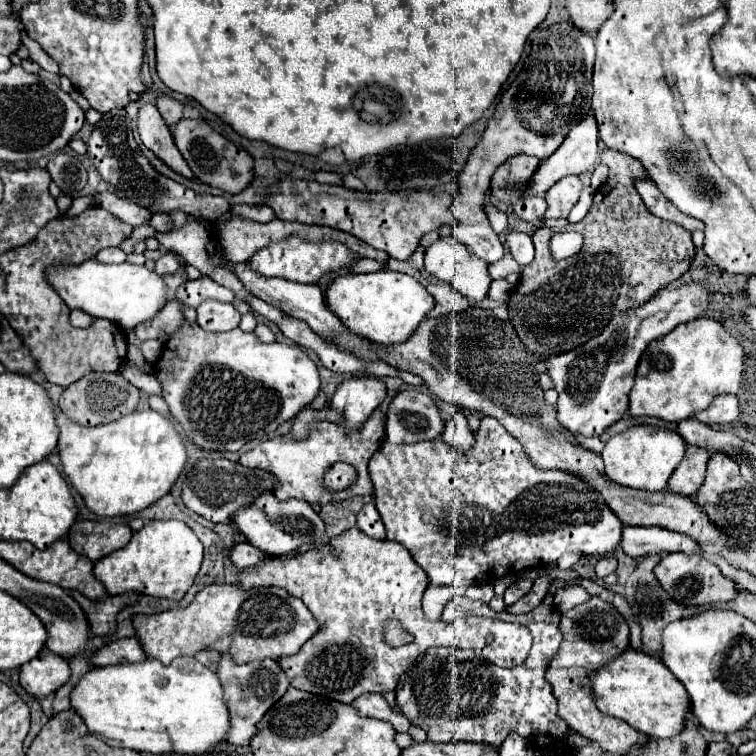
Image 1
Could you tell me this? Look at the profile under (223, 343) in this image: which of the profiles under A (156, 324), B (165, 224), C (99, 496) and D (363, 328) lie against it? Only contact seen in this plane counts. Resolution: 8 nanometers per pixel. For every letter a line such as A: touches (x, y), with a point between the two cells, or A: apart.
A: touches (174, 332)
B: apart
C: touches (177, 427)
D: apart

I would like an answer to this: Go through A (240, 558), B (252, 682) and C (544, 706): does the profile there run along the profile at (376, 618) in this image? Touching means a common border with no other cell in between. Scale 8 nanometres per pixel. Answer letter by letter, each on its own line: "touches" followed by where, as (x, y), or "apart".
A: touches (256, 564)
B: touches (284, 673)
C: touches (501, 665)

